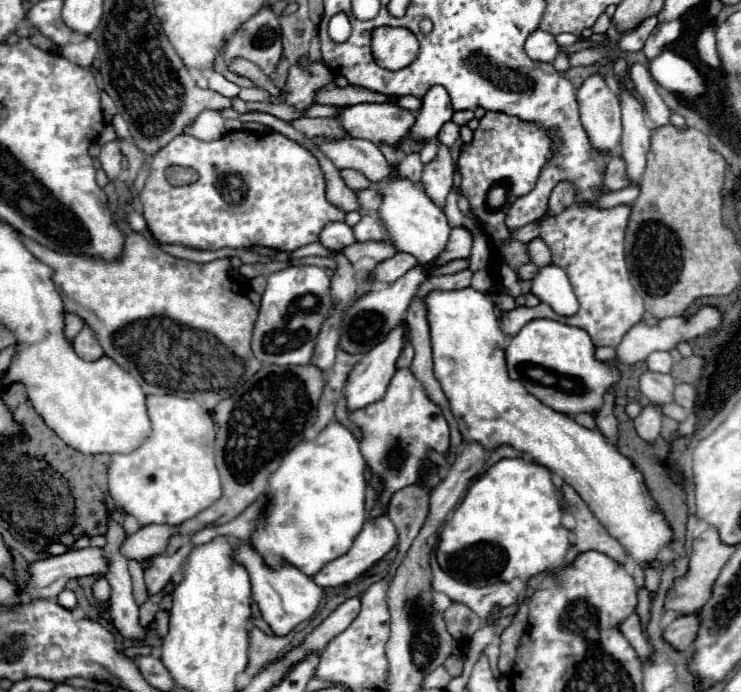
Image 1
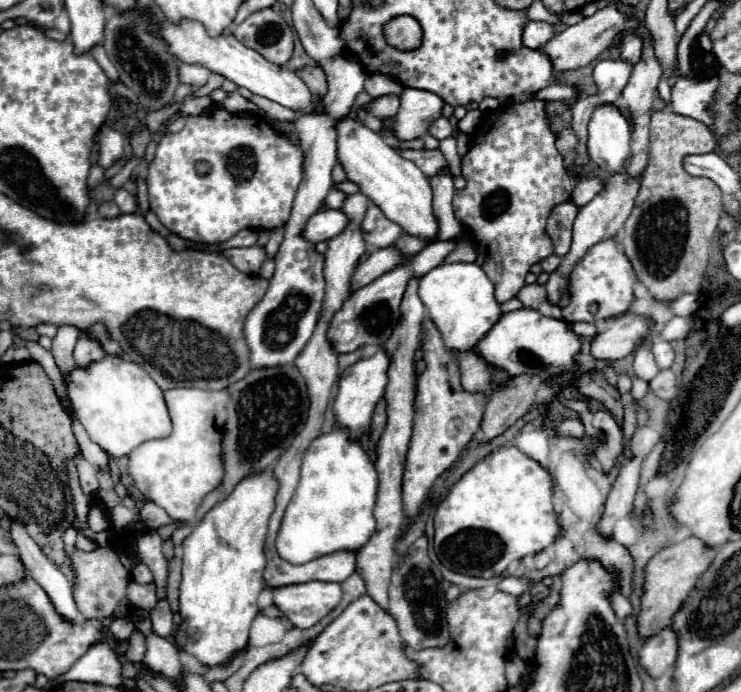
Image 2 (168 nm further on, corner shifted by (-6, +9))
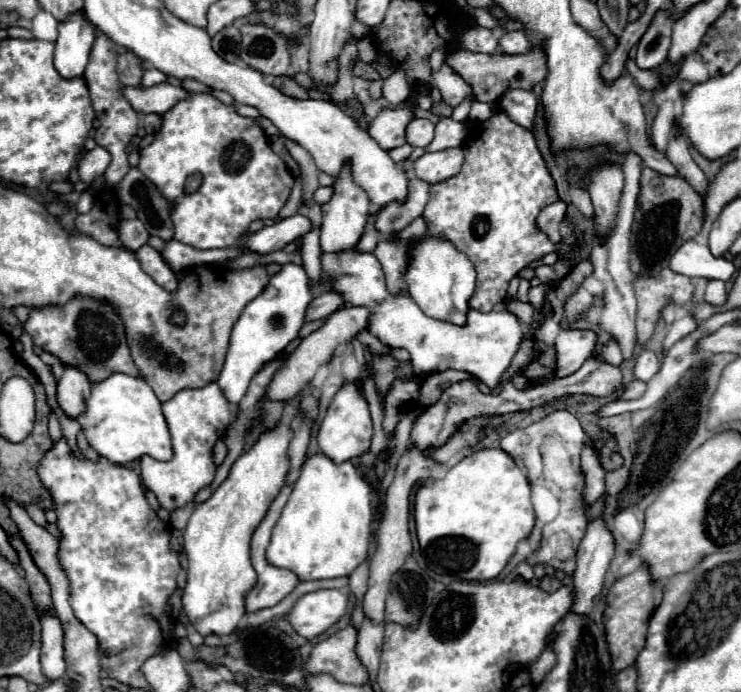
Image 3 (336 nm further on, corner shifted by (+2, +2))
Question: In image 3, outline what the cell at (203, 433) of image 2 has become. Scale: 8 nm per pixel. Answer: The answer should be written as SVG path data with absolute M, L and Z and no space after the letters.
M211 381L201 389L179 391L173 399L163 403L163 415L173 439L173 459L157 461L147 455L141 457L141 477L145 487L157 495L161 507L173 511L193 501L197 491L213 481L217 471L217 465L213 463L213 445L227 431L235 411L227 403L219 385Z

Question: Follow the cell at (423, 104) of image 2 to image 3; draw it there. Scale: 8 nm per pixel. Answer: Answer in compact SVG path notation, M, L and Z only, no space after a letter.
M381 109L377 117L367 127L367 133L383 147L391 151L405 143L405 129L407 123L413 119L411 109Z

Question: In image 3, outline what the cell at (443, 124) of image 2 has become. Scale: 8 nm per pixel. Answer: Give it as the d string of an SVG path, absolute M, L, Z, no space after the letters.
M411 119L411 123L407 125L407 143L413 147L427 147L433 139L433 123L429 119Z

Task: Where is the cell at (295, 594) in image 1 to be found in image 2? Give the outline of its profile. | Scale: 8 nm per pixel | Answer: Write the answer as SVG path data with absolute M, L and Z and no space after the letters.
M305 582L269 590L275 606L295 628L311 628L341 600L341 586L335 582Z

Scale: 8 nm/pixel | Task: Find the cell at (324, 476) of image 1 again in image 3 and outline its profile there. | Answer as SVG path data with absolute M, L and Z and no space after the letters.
M323 453L309 457L273 527L267 561L293 571L299 581L347 577L365 559L371 523L369 483L357 475L351 461L335 465Z

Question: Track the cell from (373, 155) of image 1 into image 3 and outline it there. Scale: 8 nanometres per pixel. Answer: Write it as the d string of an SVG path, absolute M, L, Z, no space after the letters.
M445 149L437 153L425 153L413 163L411 173L427 183L439 183L459 173L463 163L463 149Z

